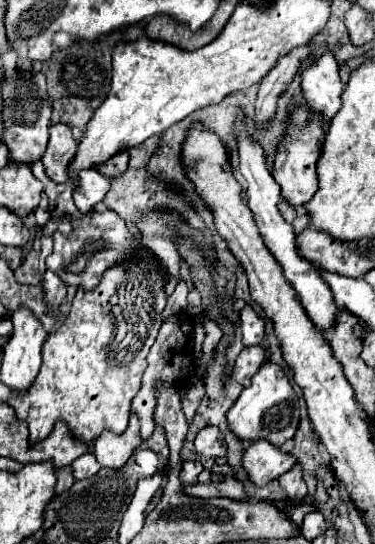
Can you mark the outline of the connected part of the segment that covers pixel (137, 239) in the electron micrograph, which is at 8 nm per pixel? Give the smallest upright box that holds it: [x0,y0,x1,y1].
[47,211,145,289]

